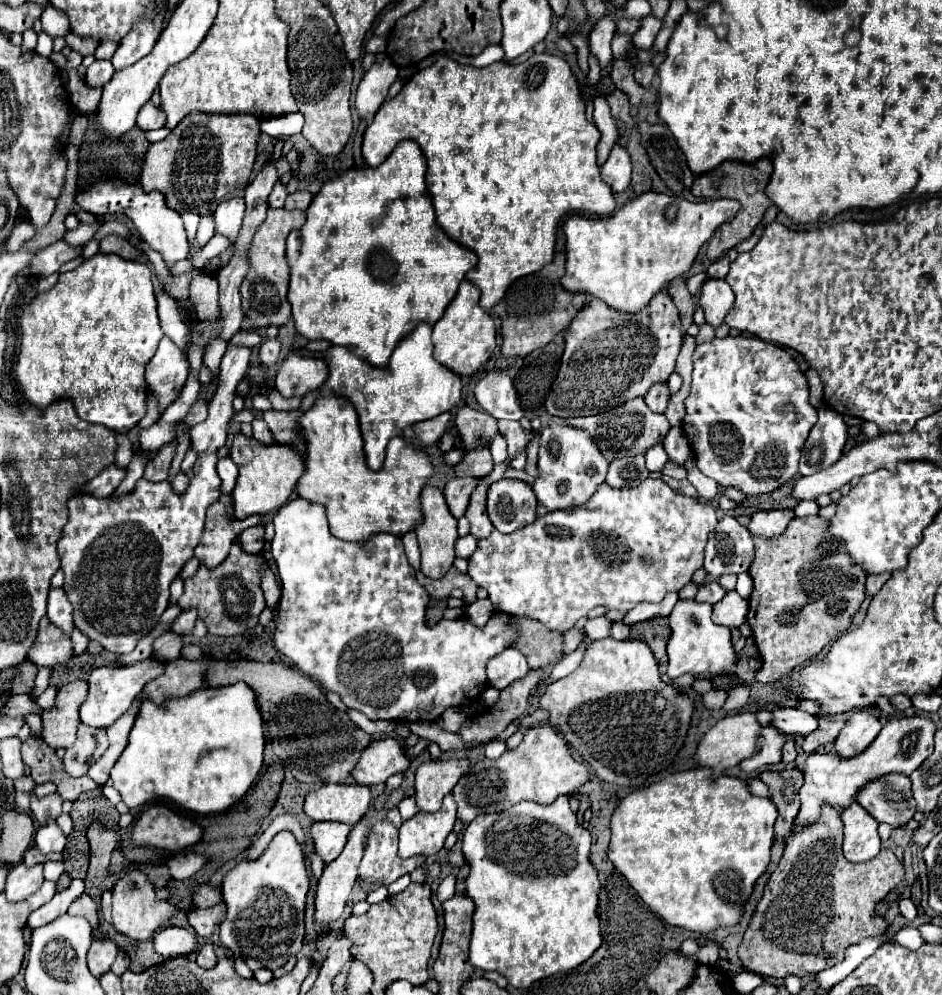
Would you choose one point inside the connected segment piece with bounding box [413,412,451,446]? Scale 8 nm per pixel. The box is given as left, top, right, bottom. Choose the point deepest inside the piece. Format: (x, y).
(429, 431)

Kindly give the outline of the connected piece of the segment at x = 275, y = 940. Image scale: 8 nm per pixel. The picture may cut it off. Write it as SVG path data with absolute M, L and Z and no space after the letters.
M279 832L257 860L243 860L227 872L223 884L227 916L221 922L221 942L235 956L245 958L251 970L277 970L303 946L305 898L309 872L293 832Z

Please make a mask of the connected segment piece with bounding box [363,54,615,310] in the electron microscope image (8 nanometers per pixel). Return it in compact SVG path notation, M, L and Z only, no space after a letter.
M533 54L531 60L521 62L521 64L505 64L505 62L495 62L495 66L489 68L473 68L473 66L461 66L457 62L453 62L451 58L439 58L433 66L419 70L405 86L403 90L391 98L385 100L385 104L381 106L381 110L375 114L373 122L367 126L365 136L363 136L363 158L369 166L379 166L391 152L393 148L401 142L401 140L415 140L425 158L427 158L427 190L431 192L433 198L433 206L435 206L435 214L437 214L437 222L441 226L441 230L455 242L459 242L461 246L467 246L469 250L473 250L479 258L479 266L475 266L469 274L467 280L471 284L475 284L481 290L481 308L483 310L491 310L507 292L507 288L511 286L511 282L515 282L521 276L539 272L545 264L549 264L553 260L555 254L555 240L557 240L557 226L561 222L563 216L567 216L569 212L581 212L581 214L595 214L595 216L609 216L615 210L615 198L611 192L611 186L607 186L601 180L601 170L597 166L597 144L601 140L601 132L597 126L593 126L587 116L585 116L585 104L581 100L579 88L577 88L577 80L569 68L569 64L559 58L559 56L551 56L551 54Z

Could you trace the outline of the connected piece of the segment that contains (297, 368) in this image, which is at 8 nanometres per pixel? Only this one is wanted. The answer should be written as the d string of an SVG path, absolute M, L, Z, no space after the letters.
M289 354L279 364L275 376L275 388L283 398L305 396L307 392L319 390L327 378L327 364L321 358L305 354Z

